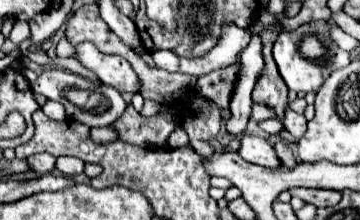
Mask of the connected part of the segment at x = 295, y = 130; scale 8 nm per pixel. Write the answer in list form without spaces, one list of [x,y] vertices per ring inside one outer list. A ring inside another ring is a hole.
[[[287,109],[287,111],[285,111],[285,119],[283,119],[283,127],[285,127],[295,139],[299,139],[299,137],[305,133],[305,129],[307,129],[307,119],[305,119],[305,115],[299,115],[299,113]]]

